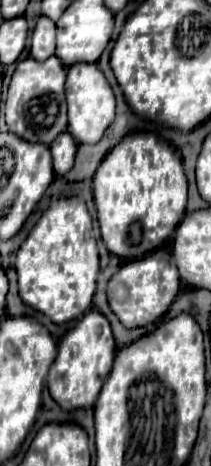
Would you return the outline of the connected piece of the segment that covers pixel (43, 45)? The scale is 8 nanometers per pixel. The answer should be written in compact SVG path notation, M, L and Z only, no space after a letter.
M42 16L32 32L30 56L38 62L44 62L54 54L54 48L56 48L56 24L48 22L48 18Z

